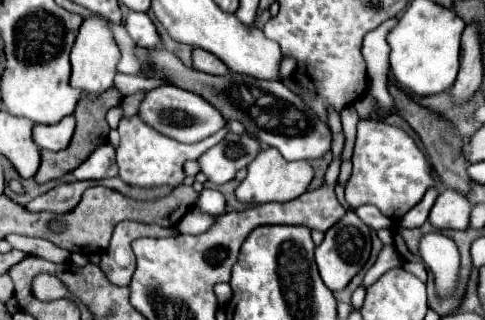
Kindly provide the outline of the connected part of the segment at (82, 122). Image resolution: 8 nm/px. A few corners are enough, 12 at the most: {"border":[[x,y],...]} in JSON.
{"border":[[110,88],[78,102],[70,146],[40,152],[36,180],[72,172],[108,142],[106,112],[122,96]]}

